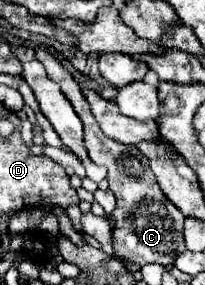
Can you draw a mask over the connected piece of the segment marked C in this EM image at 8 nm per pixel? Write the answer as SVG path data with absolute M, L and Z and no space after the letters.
M36 49L36 59L44 63L48 77L50 77L52 81L56 81L56 83L62 87L62 93L68 97L68 101L72 103L74 111L76 111L78 117L82 119L82 123L84 123L84 147L86 147L90 159L92 159L96 165L104 165L104 167L108 169L108 177L106 177L106 179L108 179L110 189L112 189L112 193L116 195L116 201L118 201L118 205L116 205L116 209L114 209L114 213L112 213L112 215L116 217L116 229L112 231L112 249L114 249L114 255L116 255L120 261L136 263L136 265L144 265L144 263L160 263L160 265L164 265L164 267L172 265L176 253L180 253L180 251L186 249L186 245L184 245L184 235L182 235L184 215L180 215L180 211L176 211L176 207L174 207L172 203L168 203L168 197L166 197L166 195L160 191L160 187L156 185L156 179L154 179L154 175L152 175L152 171L150 171L150 167L148 167L148 159L146 159L136 147L128 147L128 145L122 145L120 141L108 139L108 137L100 131L96 119L94 119L94 115L92 115L90 107L88 107L88 101L84 99L84 95L82 95L82 91L80 91L80 87L78 87L78 83L72 79L72 75L60 65L60 61L58 61L50 51L46 51L46 49Z

